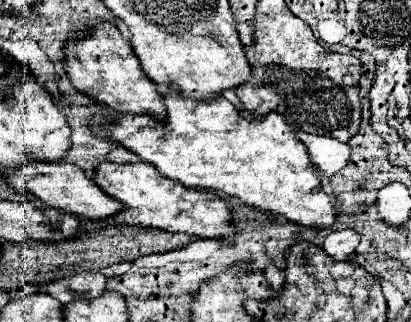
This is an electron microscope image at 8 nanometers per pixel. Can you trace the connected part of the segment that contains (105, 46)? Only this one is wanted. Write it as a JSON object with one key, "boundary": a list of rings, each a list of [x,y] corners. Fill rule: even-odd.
{"boundary":[[[98,23],[88,39],[76,39],[66,43],[66,73],[72,85],[92,97],[96,103],[112,107],[116,113],[138,113],[164,119],[166,107],[158,87],[144,75],[140,61],[136,59],[132,45],[124,41],[114,23]]]}

